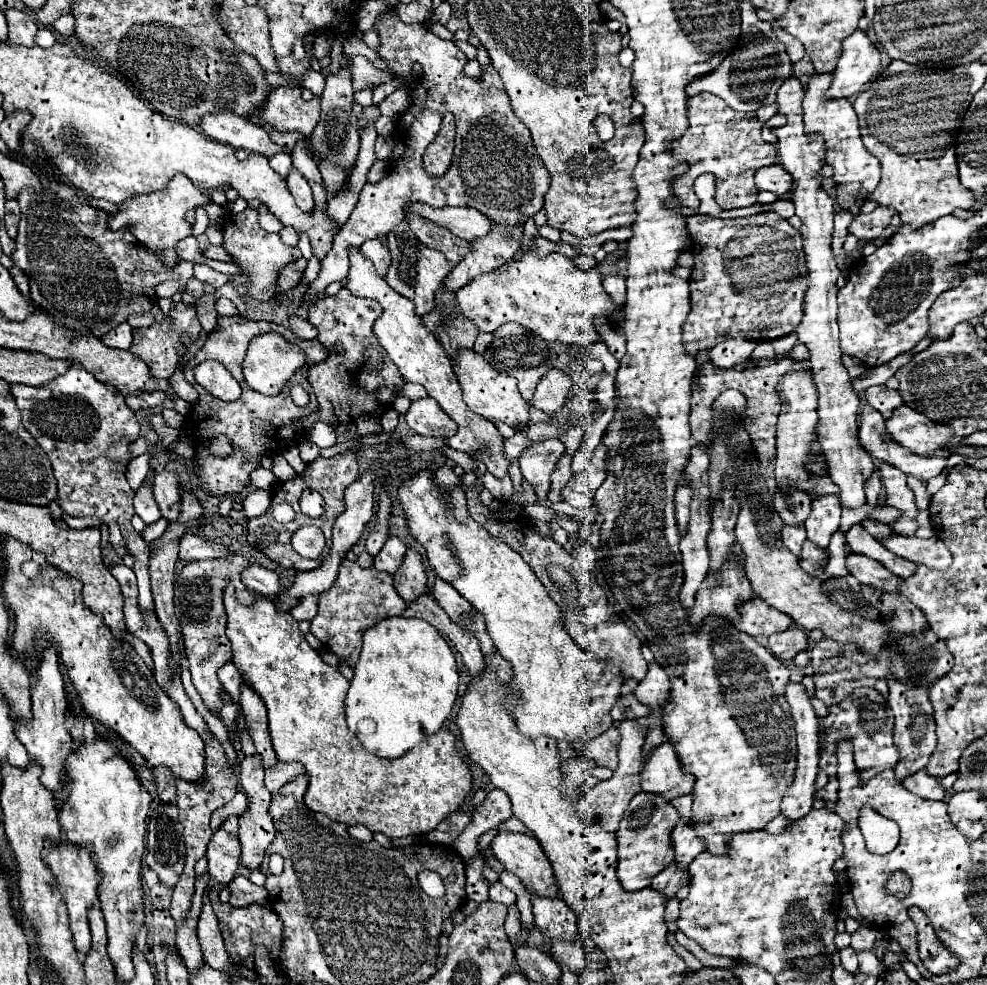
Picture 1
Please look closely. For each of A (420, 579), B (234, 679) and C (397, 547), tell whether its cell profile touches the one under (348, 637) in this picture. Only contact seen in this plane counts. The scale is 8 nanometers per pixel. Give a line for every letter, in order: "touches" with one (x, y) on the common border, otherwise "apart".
A: touches (398, 593)
B: apart
C: touches (382, 571)

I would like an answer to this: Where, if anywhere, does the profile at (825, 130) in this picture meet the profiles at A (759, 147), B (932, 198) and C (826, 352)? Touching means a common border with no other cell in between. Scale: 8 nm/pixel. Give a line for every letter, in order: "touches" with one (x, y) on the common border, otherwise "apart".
A: apart
B: touches (879, 165)
C: touches (806, 131)

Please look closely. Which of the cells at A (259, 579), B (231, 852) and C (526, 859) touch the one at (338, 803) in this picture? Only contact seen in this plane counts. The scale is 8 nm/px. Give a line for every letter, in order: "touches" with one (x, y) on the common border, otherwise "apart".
A: touches (264, 596)
B: apart
C: apart

